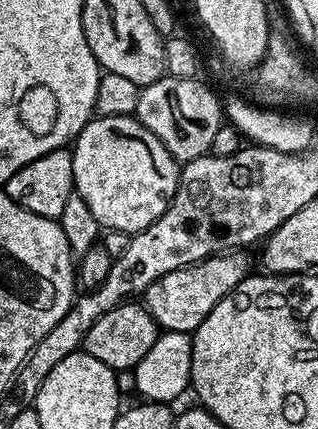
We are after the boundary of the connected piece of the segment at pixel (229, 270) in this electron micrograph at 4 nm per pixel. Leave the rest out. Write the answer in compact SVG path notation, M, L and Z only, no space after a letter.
M250 252L219 253L177 271L169 271L169 275L161 275L161 279L142 293L142 304L147 306L160 330L194 334L205 315L209 315L209 311L213 311L213 307L217 307L217 303L221 303L221 299L225 299L225 295L229 295L229 291L233 291L252 272L251 257L247 253Z

